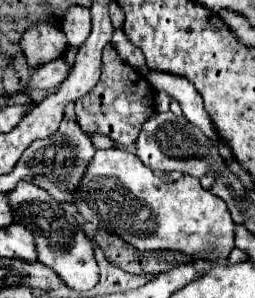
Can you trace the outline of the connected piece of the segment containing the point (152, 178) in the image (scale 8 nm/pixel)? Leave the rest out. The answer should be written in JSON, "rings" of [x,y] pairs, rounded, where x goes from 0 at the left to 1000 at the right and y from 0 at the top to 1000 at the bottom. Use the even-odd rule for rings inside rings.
{"rings":[[[451,490],[427,503],[380,497],[365,537],[349,544],[349,564],[333,564],[333,591],[286,644],[286,691],[318,718],[325,745],[357,745],[380,765],[404,765],[435,785],[459,785],[498,819],[514,819],[537,839],[702,839],[718,852],[741,852],[757,866],[875,879],[898,846],[914,839],[914,738],[890,705],[890,685],[835,658],[835,644],[804,638],[780,611],[780,597],[757,597],[741,584],[718,584],[710,597],[655,611],[600,584],[529,517]]]}

